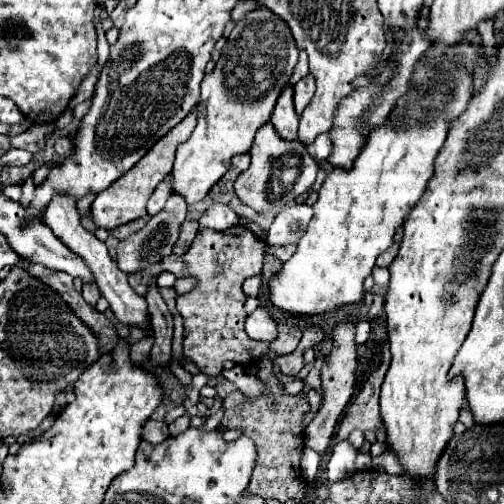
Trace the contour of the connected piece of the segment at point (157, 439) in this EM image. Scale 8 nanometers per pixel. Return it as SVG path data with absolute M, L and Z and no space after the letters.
M148 420L148 422L144 424L142 440L150 442L150 444L160 444L160 442L164 442L168 436L170 436L170 432L168 432L168 424L166 424L166 422Z

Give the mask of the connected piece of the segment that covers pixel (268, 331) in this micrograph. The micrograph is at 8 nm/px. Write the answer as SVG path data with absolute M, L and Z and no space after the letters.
M266 306L256 308L248 316L246 332L254 340L264 340L264 342L276 340L276 322L274 322L274 318L272 318L272 314L270 314L270 310Z

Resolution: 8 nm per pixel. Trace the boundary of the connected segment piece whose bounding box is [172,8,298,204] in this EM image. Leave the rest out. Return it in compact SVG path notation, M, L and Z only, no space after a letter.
M258 8L258 10L248 12L240 22L236 22L230 38L226 40L226 46L222 48L216 68L204 76L200 102L196 106L198 124L196 124L194 132L190 134L190 138L186 142L182 142L176 150L176 162L172 168L174 192L184 196L188 204L202 200L208 194L208 190L230 168L230 158L234 154L246 154L250 150L256 130L270 120L274 104L276 104L282 88L290 80L296 62L298 62L296 42L292 38L290 26L278 14L274 14L268 8Z

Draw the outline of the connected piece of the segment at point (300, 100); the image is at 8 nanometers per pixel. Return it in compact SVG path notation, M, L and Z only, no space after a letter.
M312 74L304 76L300 82L294 84L294 108L296 108L296 112L304 110L304 106L310 102L314 90L316 90L316 82L314 82Z

